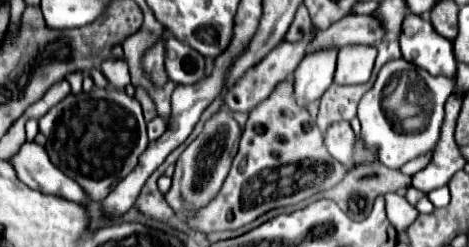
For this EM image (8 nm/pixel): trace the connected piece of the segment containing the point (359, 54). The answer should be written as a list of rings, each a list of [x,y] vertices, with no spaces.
[[[373,46],[341,48],[337,58],[335,82],[337,84],[363,84],[371,78],[377,50]]]

